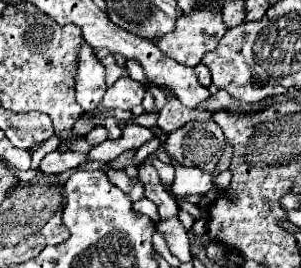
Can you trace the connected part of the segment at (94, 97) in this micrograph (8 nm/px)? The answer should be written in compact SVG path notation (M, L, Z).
M82 43L82 49L78 49L78 73L74 89L76 89L76 101L84 107L86 113L94 111L102 103L106 91L104 67L96 57L94 49L90 49L90 45L86 43Z

